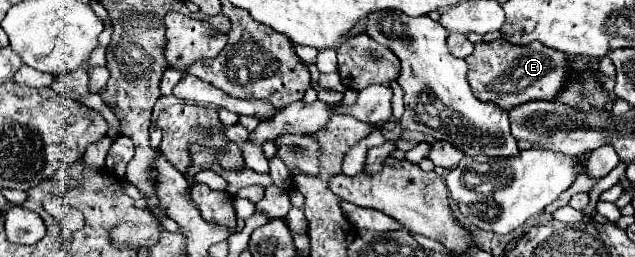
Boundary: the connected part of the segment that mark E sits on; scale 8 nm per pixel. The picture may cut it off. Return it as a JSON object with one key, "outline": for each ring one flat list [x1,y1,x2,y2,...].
{"outline":[[508,40,478,42,474,44,474,52,466,58,468,82,478,100,492,100,500,104,500,108,510,110,528,100,552,100,560,90,560,84,564,84,564,76,568,76,566,60,568,56,564,52,560,54,540,42,528,46,510,44]]}

